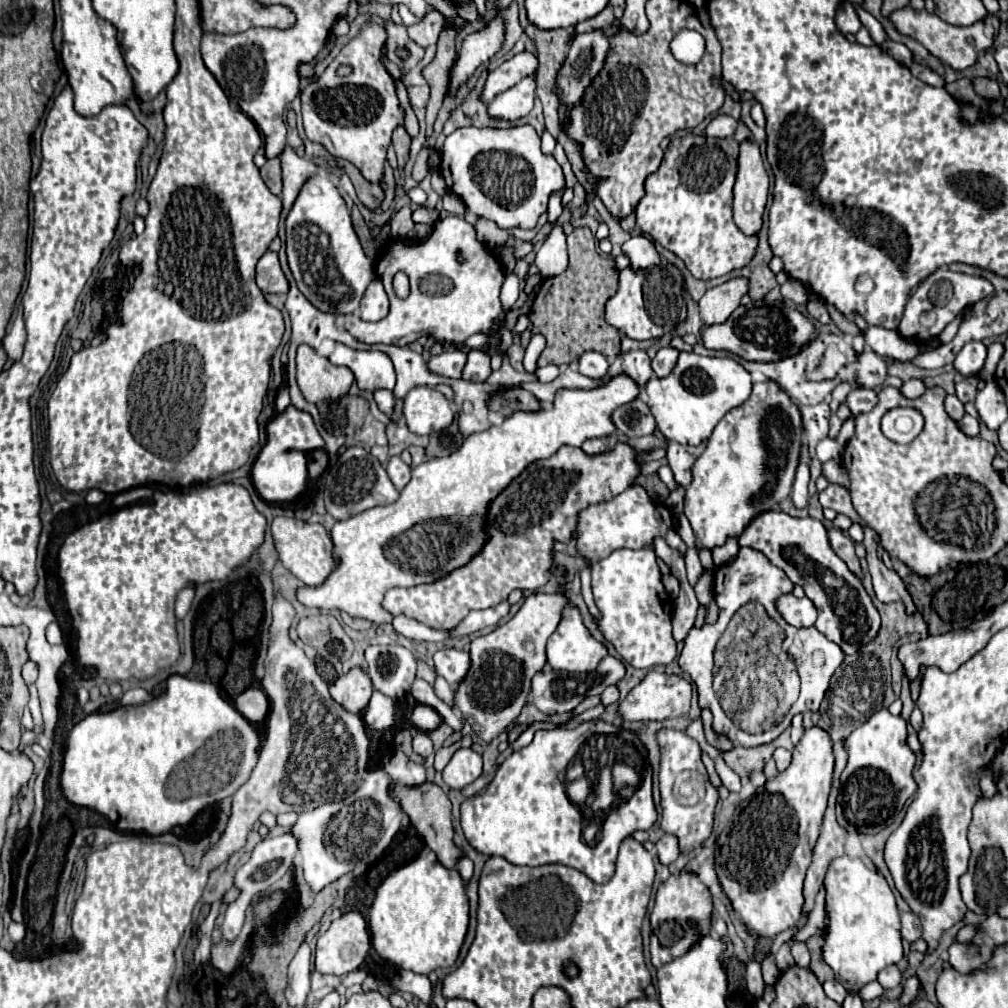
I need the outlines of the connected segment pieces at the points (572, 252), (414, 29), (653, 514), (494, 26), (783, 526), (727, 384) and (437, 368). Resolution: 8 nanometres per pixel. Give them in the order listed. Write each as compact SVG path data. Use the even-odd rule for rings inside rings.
M587 227L575 229L567 237L569 245L569 267L561 275L549 277L541 283L529 319L531 319L531 333L541 333L547 339L547 347L543 349L537 367L553 365L569 365L579 361L579 355L587 351L597 351L605 357L621 355L621 335L605 323L603 311L607 299L615 295L619 287L619 269L615 267L615 259L597 257L595 251L595 235Z
M431 9L417 25L407 27L407 31L409 31L409 37L411 37L417 45L429 47L429 45L435 45L435 43L439 41L439 35L443 33L445 27L447 27L445 15L441 15L439 11Z
M631 485L627 491L619 493L611 501L591 505L579 513L579 527L577 527L577 551L587 557L591 563L607 557L611 551L617 549L643 549L653 547L655 537L665 537L667 543L681 553L685 553L685 543L677 535L671 523L671 513L663 505L655 505L643 487Z
M495 15L487 21L487 25L481 31L469 33L459 49L459 55L449 71L449 93L455 95L467 79L475 73L475 69L483 63L487 63L503 45L505 37L505 19L501 15Z
M767 511L767 515L759 515L759 519L755 519L747 531L743 531L739 545L763 551L775 567L783 569L795 585L805 589L805 595L819 611L815 627L827 639L837 643L845 655L853 655L859 647L877 635L881 623L879 613L865 593L859 577L855 577L831 549L827 529L819 519L799 519L783 511Z
M681 351L671 375L647 381L645 399L657 421L657 429L667 441L701 445L711 437L711 431L727 411L747 401L751 395L751 385L749 371L733 357L703 357Z
M445 351L441 355L431 357L431 361L427 365L437 375L459 379L461 373L463 373L465 363L467 363L467 353L463 353L463 351Z

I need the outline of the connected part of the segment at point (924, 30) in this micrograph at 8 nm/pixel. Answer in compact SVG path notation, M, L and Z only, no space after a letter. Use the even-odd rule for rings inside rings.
M905 7L901 11L895 11L891 15L891 21L895 23L897 31L903 35L913 37L915 41L919 41L931 55L935 55L937 59L941 59L943 63L951 65L953 69L965 69L969 65L975 63L977 59L977 51L983 51L987 47L993 45L993 33L997 35L999 31L999 19L997 17L985 17L981 19L981 23L977 25L969 25L969 27L955 27L955 25L947 25L945 21L941 21L937 15L923 11L913 11L911 7Z

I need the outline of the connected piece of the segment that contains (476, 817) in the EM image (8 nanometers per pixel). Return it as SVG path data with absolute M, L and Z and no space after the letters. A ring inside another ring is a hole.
M589 719L573 729L563 725L551 731L537 731L531 745L511 753L497 769L497 775L485 793L465 799L461 805L461 827L467 841L483 855L501 855L513 865L547 865L563 863L579 869L595 883L605 883L613 877L615 857L621 841L637 829L649 829L657 821L657 811L651 795L651 773L641 779L633 797L615 809L609 809L601 825L601 843L587 845L581 837L583 815L565 793L565 769L575 759L581 743L595 733L597 721Z

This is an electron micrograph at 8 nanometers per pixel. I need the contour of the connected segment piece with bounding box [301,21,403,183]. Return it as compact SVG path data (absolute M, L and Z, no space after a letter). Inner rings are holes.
M371 21L341 49L325 73L301 91L303 125L307 137L321 143L329 155L351 161L371 183L383 181L383 165L391 143L391 133L397 125L403 125L403 109L397 99L395 79L387 73L381 61L385 41L385 27ZM343 63L353 67L353 73L347 77L337 75L337 67Z

